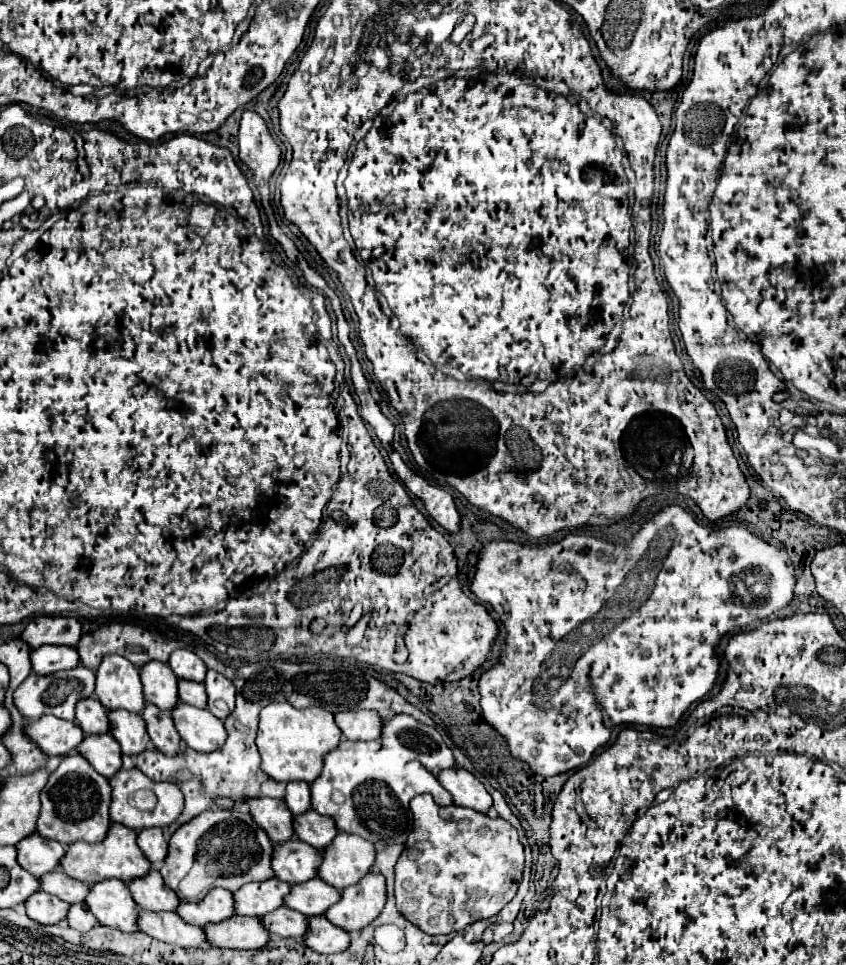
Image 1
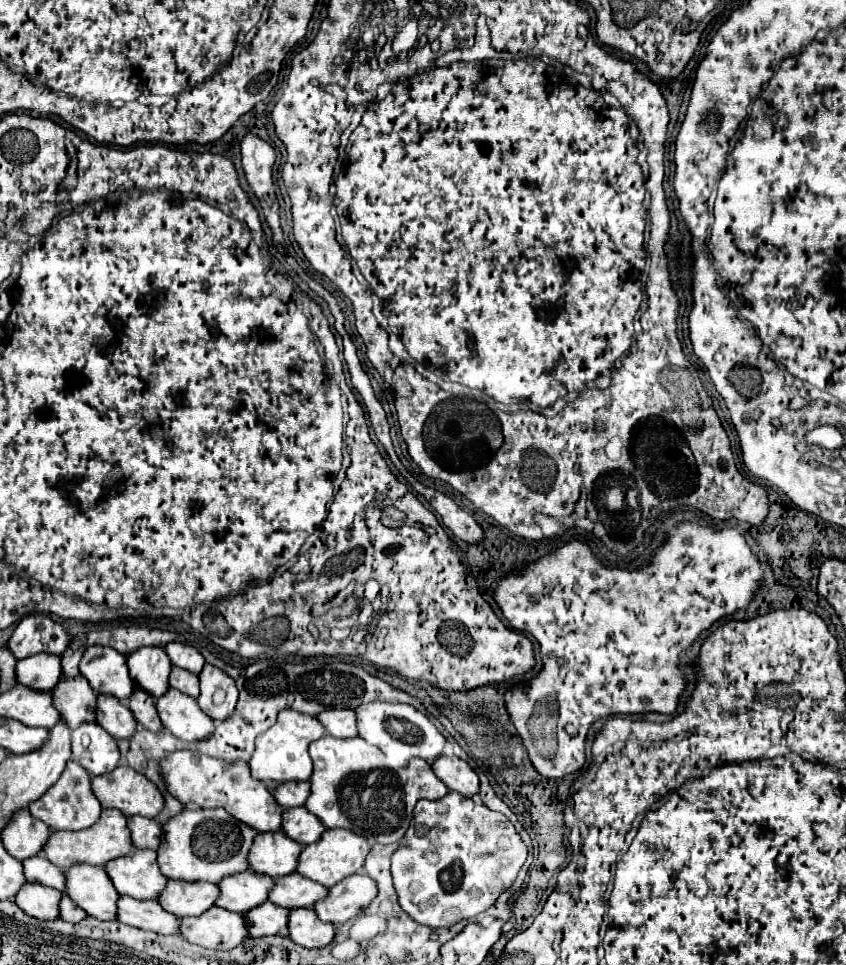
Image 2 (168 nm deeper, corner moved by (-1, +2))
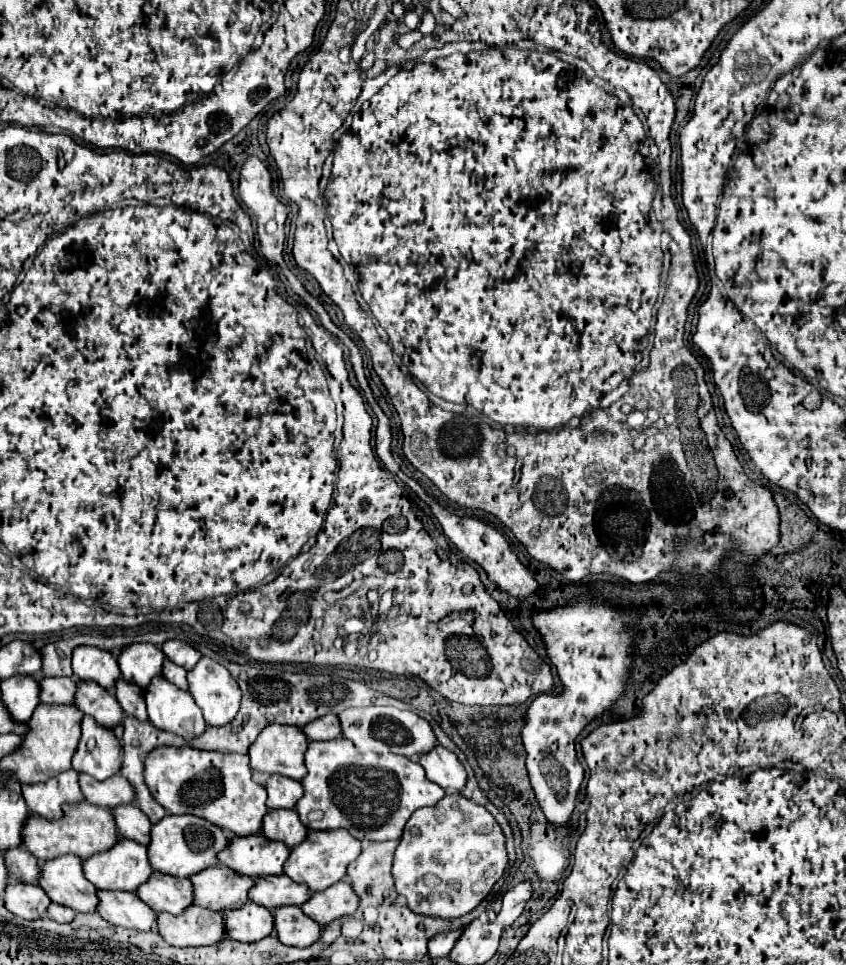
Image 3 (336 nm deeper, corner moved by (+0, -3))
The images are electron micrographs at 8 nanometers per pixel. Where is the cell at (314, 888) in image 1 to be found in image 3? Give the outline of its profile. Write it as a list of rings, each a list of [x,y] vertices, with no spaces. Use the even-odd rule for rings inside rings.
[[[288,875],[278,877],[262,877],[250,889],[250,899],[270,911],[286,905],[304,905],[310,899],[310,891],[306,885],[294,883]]]

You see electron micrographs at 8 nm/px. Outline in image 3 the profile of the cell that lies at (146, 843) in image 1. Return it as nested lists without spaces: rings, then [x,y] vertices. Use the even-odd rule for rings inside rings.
[[[120,805],[120,807],[114,807],[112,813],[114,813],[116,825],[118,825],[118,833],[122,837],[138,841],[140,845],[148,847],[152,823],[138,809],[138,805]]]

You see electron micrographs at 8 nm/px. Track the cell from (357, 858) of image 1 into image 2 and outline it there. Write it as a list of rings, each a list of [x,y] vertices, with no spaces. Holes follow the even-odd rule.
[[[331,828],[323,832],[319,842],[309,844],[301,850],[297,872],[313,882],[319,882],[325,888],[331,888],[339,884],[343,878],[359,872],[367,852],[369,852],[369,844],[367,840],[363,840],[363,836],[357,836],[355,832],[349,832],[345,828]]]

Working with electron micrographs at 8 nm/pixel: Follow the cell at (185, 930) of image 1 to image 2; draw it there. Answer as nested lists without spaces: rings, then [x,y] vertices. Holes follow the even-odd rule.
[[[119,896],[117,920],[141,930],[157,934],[177,934],[179,918],[159,908],[157,900],[133,900],[131,896]]]

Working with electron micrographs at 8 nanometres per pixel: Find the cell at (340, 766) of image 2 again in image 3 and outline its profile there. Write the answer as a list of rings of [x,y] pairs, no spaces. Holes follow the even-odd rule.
[[[344,737],[334,741],[310,741],[304,763],[308,775],[302,779],[304,797],[296,803],[296,811],[308,829],[346,829],[360,841],[392,841],[402,837],[402,829],[416,809],[436,805],[444,797],[444,789],[426,779],[420,763],[398,755],[362,755],[356,745]]]

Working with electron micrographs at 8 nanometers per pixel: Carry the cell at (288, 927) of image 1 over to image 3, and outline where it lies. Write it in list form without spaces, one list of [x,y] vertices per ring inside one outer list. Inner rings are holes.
[[[248,901],[242,909],[224,911],[226,935],[236,941],[260,941],[274,931],[274,915],[262,905]]]

